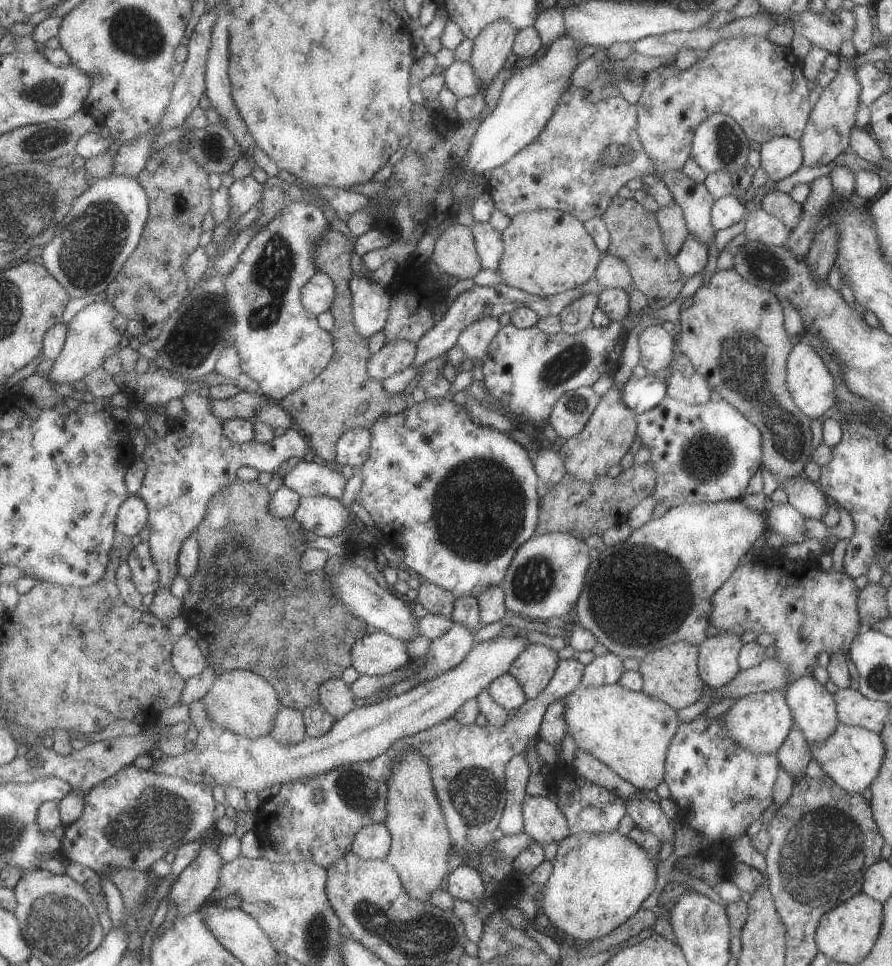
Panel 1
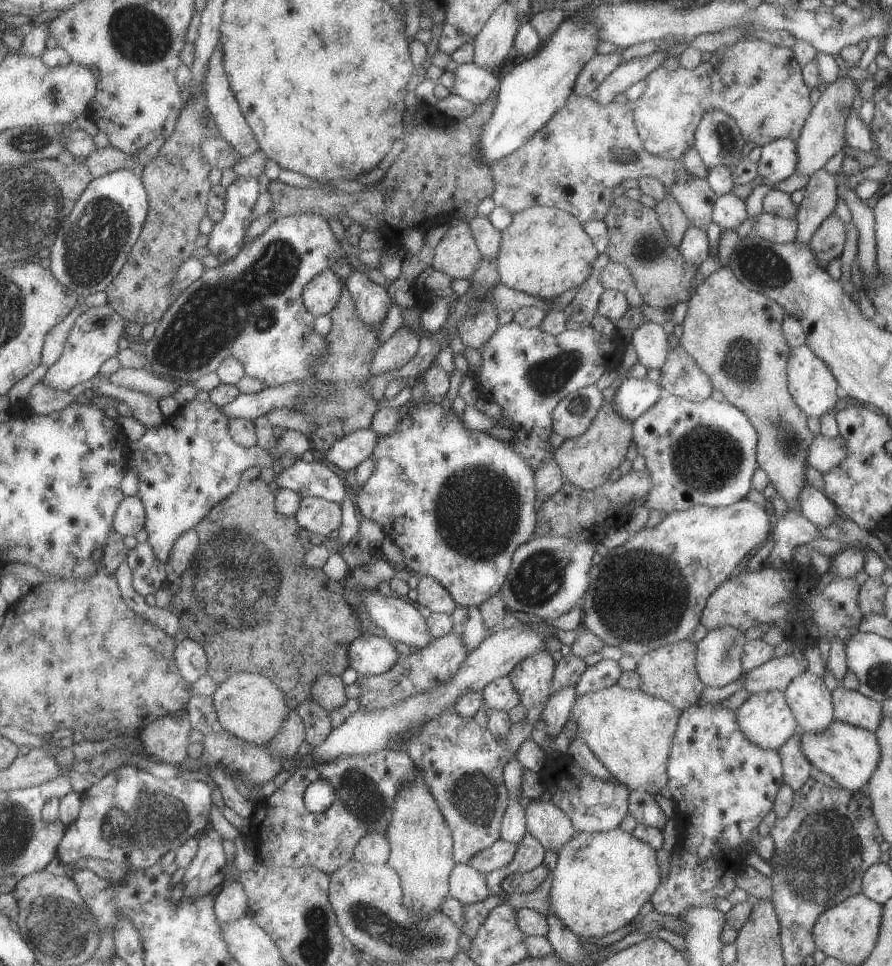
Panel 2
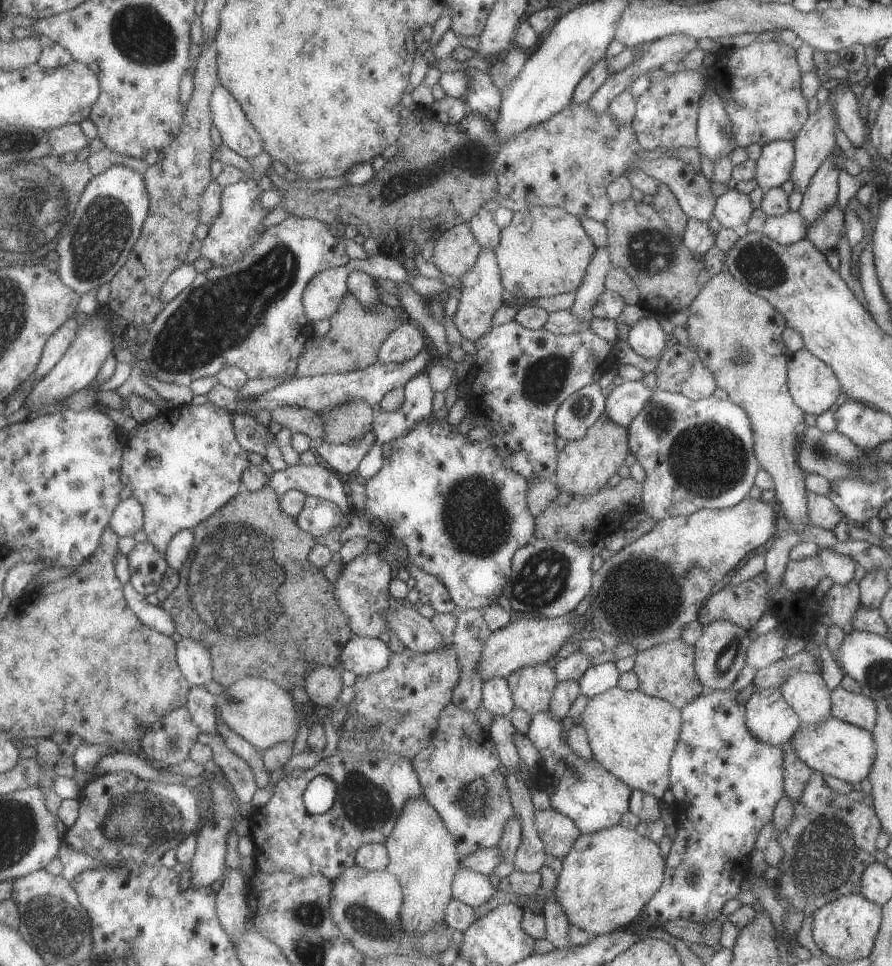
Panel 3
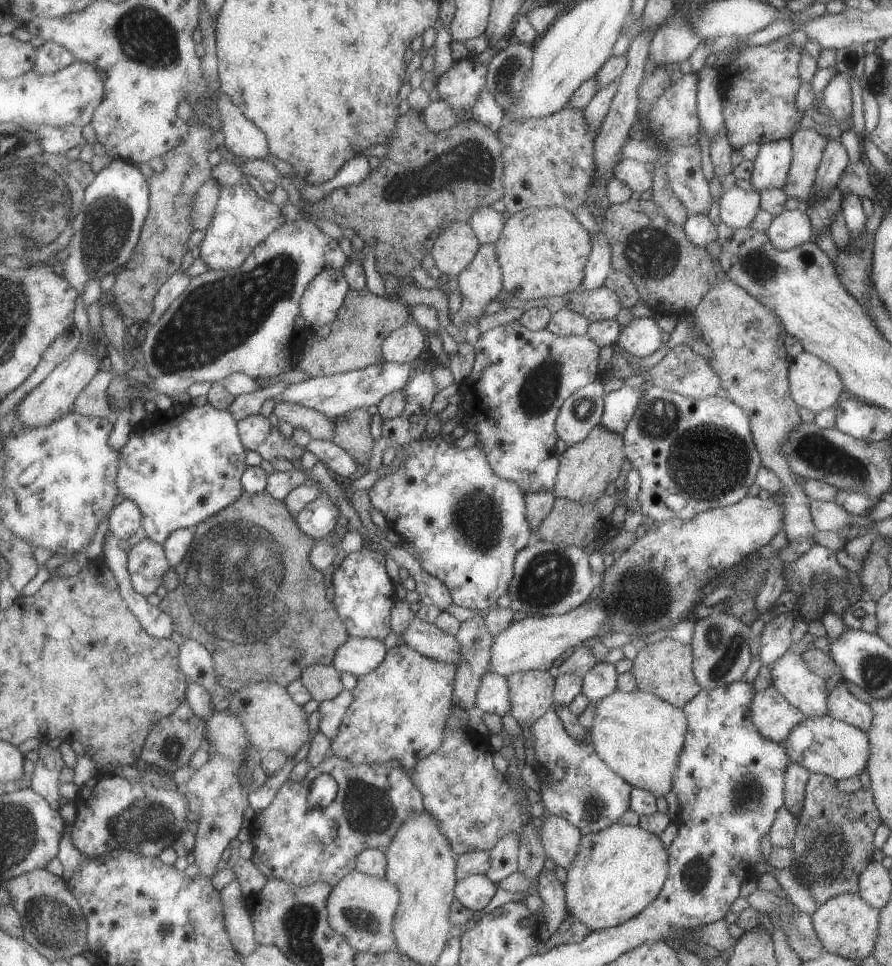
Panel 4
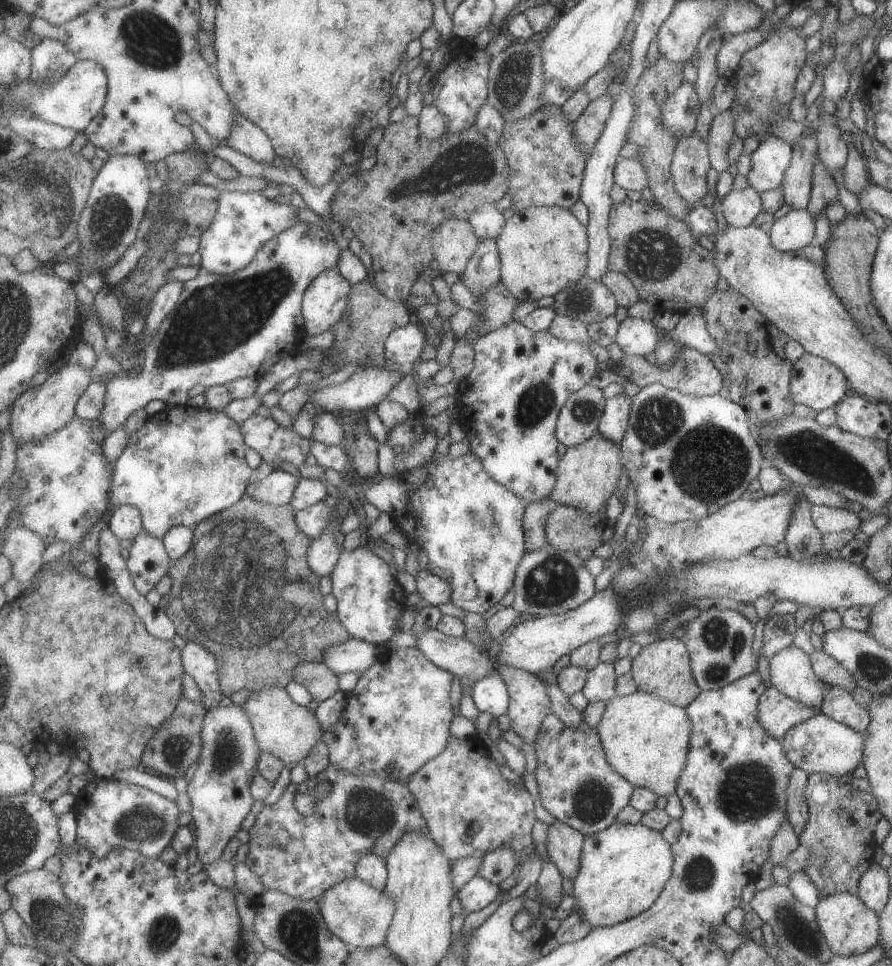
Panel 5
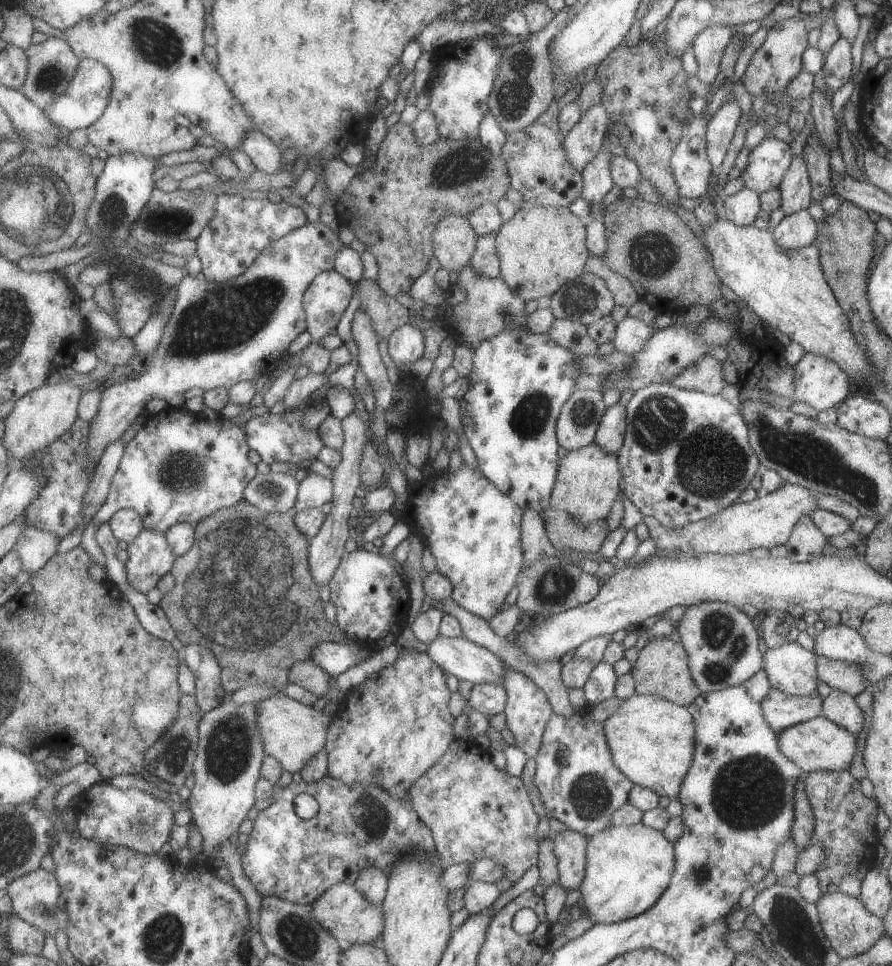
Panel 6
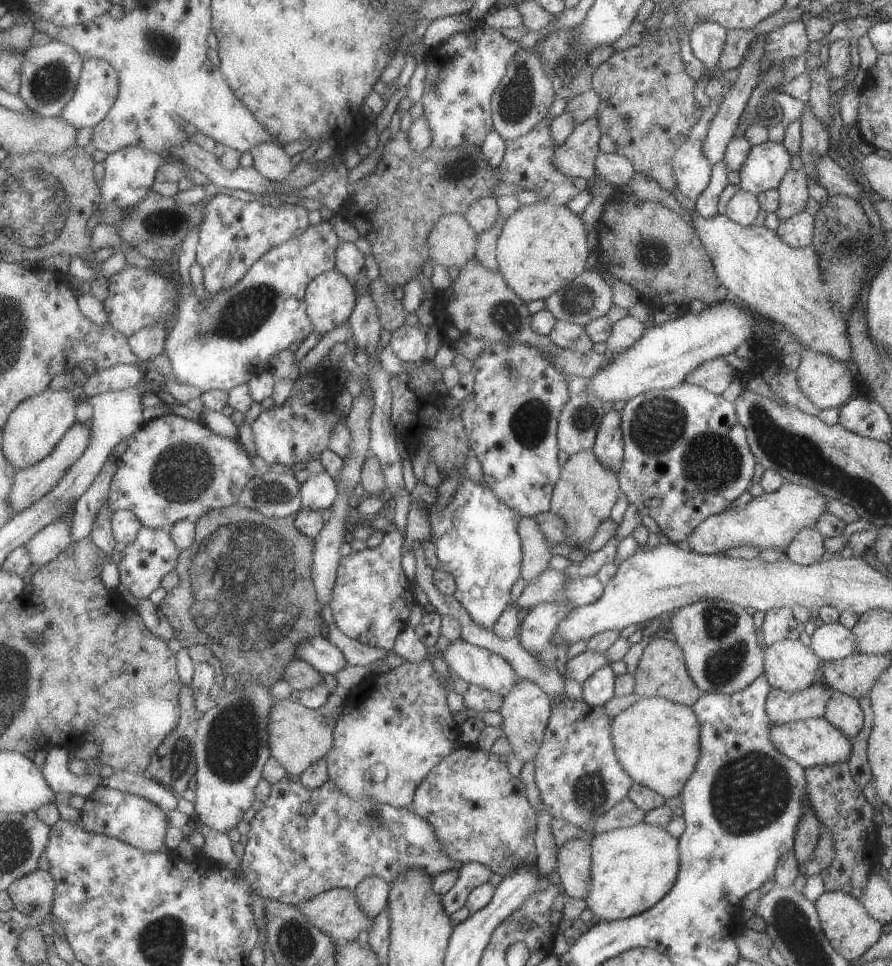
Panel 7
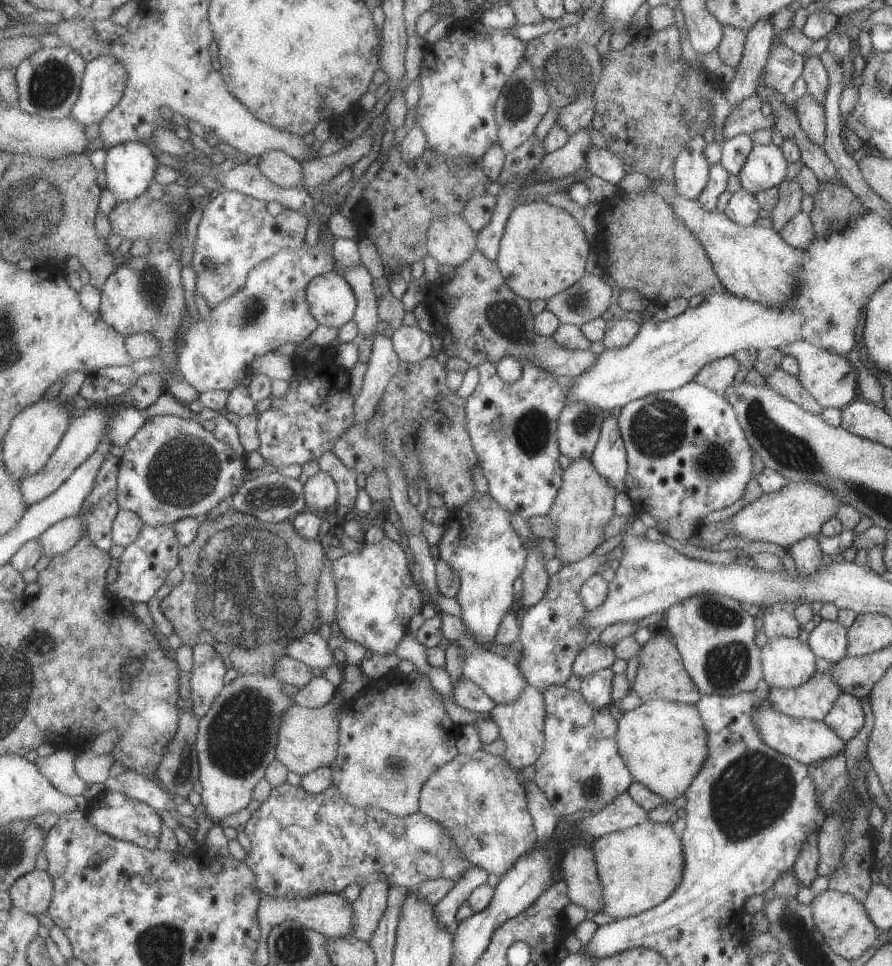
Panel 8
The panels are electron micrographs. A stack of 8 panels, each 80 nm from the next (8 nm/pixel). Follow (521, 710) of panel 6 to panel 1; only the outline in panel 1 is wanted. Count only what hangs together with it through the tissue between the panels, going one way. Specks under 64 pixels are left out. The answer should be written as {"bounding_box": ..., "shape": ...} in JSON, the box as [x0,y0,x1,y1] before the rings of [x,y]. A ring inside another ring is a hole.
{"bounding_box":[508,645,558,701],"shape":[[[529,645],[510,664],[508,673],[521,687],[528,701],[547,686],[558,660],[557,653],[552,649],[543,645]]]}

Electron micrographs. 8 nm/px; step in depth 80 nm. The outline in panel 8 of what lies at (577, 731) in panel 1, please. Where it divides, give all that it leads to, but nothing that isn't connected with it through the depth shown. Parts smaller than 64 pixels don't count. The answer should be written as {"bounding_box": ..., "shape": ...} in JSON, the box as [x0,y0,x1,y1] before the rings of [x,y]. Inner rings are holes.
{"bounding_box":[616,700,707,801],"shape":[[[649,700],[623,712],[616,726],[617,754],[632,780],[667,801],[684,795],[707,755],[706,733],[695,705]]]}

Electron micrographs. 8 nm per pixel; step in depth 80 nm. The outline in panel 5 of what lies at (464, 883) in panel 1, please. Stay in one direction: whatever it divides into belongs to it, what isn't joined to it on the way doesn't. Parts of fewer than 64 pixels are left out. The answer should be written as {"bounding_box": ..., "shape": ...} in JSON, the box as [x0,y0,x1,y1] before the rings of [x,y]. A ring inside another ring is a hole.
{"bounding_box":[455,875,500,913],"shape":[[[475,875],[466,882],[455,894],[459,897],[465,913],[474,913],[487,906],[499,896],[500,889],[486,878]]]}

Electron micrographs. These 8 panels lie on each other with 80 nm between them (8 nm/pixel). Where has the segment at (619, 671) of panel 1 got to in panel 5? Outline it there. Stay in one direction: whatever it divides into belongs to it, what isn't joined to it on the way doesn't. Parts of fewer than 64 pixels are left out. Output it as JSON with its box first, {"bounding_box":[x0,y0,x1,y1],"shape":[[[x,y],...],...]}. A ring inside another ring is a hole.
{"bounding_box":[583,663,616,702],"shape":[[[597,663],[586,672],[583,696],[588,702],[608,701],[616,696],[616,678],[612,663]]]}

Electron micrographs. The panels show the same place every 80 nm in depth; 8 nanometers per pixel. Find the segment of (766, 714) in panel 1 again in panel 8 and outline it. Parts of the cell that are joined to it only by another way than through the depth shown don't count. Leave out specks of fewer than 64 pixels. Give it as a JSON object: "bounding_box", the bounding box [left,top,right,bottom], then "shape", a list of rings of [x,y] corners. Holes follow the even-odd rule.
{"bounding_box":[767,667,842,721],"shape":[[[824,667],[822,672],[815,672],[805,684],[801,684],[801,686],[797,686],[797,688],[770,688],[767,698],[773,710],[791,719],[823,721],[825,714],[829,712],[829,708],[833,706],[833,702],[835,702],[835,698],[837,698],[839,694],[842,694],[842,692],[839,690],[837,682],[831,678],[827,667]]]}

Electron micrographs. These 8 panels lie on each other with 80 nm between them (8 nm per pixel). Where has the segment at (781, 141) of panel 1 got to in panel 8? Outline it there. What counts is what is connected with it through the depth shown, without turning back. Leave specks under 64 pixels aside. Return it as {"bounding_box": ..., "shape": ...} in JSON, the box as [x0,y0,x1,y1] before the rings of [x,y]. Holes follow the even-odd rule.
{"bounding_box":[738,143,787,195],"shape":[[[772,143],[754,145],[738,173],[742,190],[755,195],[769,188],[778,188],[785,178],[787,165],[777,146]]]}

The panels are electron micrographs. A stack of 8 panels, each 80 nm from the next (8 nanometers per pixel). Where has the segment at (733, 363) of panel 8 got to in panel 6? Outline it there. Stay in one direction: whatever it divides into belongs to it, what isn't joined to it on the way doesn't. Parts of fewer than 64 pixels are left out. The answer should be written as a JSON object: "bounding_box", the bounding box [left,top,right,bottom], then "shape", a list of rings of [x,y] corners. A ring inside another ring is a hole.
{"bounding_box":[667,354,726,395],"shape":[[[709,354],[703,355],[667,383],[680,389],[693,389],[710,395],[719,395],[721,388],[726,385],[720,363]]]}

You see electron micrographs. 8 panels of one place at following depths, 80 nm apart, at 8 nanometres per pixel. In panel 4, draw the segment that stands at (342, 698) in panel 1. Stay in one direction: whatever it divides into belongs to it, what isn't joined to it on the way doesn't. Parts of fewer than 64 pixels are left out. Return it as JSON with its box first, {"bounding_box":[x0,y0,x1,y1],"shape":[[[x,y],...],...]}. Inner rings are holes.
{"bounding_box":[301,664,343,703],"shape":[[[316,664],[308,666],[301,674],[302,683],[318,703],[331,700],[343,692],[342,672],[335,665]]]}

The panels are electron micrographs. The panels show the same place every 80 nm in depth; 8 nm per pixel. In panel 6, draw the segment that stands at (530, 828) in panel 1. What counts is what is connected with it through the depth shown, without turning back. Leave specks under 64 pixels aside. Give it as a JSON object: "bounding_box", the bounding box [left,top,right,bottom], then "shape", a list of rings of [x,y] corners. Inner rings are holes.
{"bounding_box":[551,829,587,892],"shape":[[[571,829],[556,835],[552,833],[551,838],[553,843],[552,851],[556,858],[556,867],[558,870],[557,881],[567,892],[570,892],[570,890],[576,892],[584,877],[587,838]]]}

